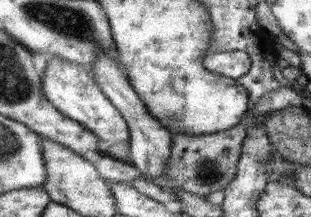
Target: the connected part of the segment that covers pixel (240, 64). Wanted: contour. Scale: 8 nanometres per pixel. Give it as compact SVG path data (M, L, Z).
M241 50L208 52L205 65L211 72L223 75L225 78L235 78L246 76L250 71L253 62L247 52Z

